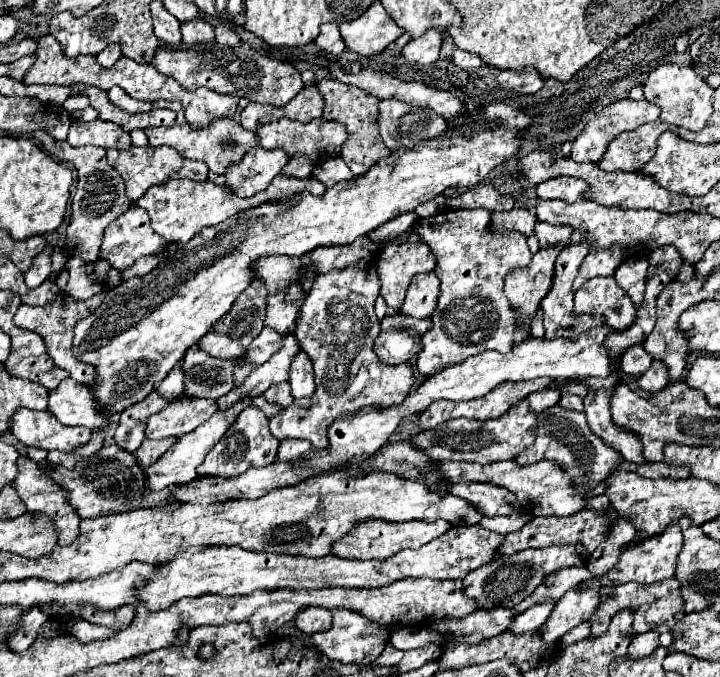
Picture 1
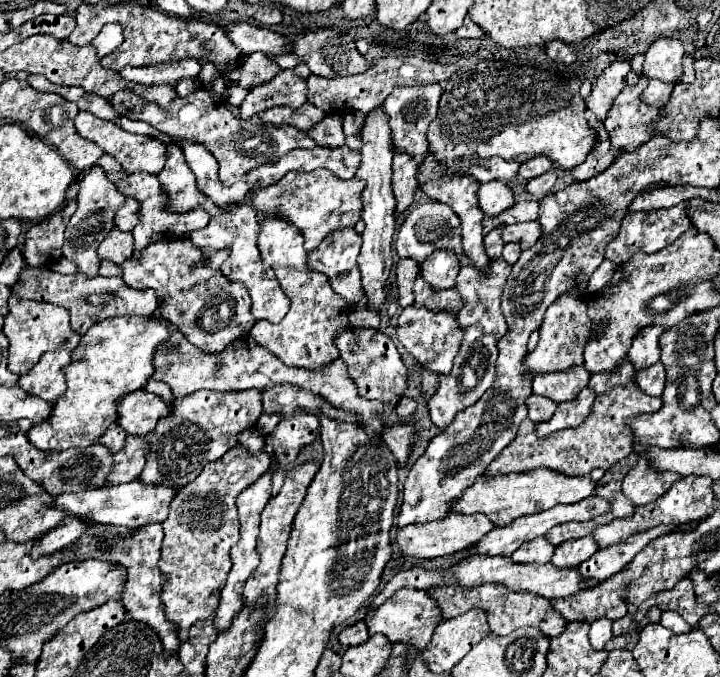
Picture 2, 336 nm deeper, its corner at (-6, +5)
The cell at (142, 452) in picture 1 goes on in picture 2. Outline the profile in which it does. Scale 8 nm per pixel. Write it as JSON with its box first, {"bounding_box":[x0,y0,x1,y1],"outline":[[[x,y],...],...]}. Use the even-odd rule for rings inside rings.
{"bounding_box":[108,436,148,484],"outline":[[[128,436],[126,446],[116,454],[116,462],[108,476],[108,484],[122,484],[136,480],[144,470],[146,456],[148,456],[148,442],[144,442],[144,438]]]}

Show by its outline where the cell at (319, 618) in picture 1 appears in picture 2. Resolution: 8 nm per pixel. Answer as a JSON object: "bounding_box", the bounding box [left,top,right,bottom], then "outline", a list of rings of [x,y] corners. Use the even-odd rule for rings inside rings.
{"bounding_box":[338,620,370,646],"outline":[[[360,620],[360,622],[352,624],[352,626],[346,626],[346,628],[338,634],[338,640],[340,640],[340,644],[344,644],[344,646],[358,646],[358,644],[366,642],[368,636],[370,636],[370,634],[368,634],[366,622]]]}

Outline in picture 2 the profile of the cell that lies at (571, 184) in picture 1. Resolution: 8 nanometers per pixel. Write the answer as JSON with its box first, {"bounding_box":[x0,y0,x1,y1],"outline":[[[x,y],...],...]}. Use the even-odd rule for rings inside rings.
{"bounding_box":[518,156,554,180],"outline":[[[536,156],[536,158],[530,158],[528,162],[524,162],[524,164],[520,166],[520,172],[518,172],[518,174],[520,174],[520,178],[524,178],[524,180],[532,180],[532,178],[536,178],[536,176],[548,172],[548,170],[554,170],[554,162],[552,162],[550,158]]]}

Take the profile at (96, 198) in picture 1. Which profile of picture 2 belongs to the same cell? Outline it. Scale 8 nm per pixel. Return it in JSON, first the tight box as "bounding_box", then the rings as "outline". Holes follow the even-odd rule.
{"bounding_box":[62,166,124,276],"outline":[[[92,166],[80,180],[78,210],[74,212],[74,216],[68,222],[66,242],[62,246],[64,256],[78,264],[78,272],[84,272],[86,276],[98,276],[100,260],[96,256],[96,248],[104,240],[108,230],[114,228],[112,218],[116,216],[116,210],[120,210],[122,204],[124,204],[124,194],[120,194],[120,190],[116,190],[116,186],[112,186],[112,182],[108,182],[108,176],[104,174],[104,170],[100,166]]]}

